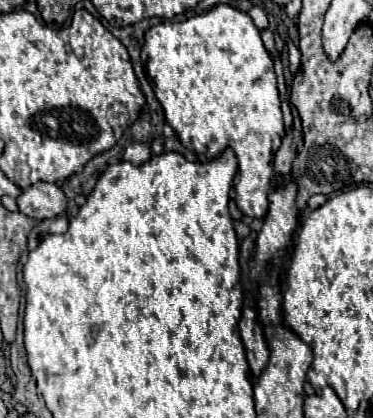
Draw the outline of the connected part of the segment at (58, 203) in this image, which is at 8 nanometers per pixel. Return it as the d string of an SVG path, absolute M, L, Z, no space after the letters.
M39 181L37 185L21 191L21 195L17 197L17 205L23 215L35 221L43 221L61 215L67 207L67 199L57 185Z

